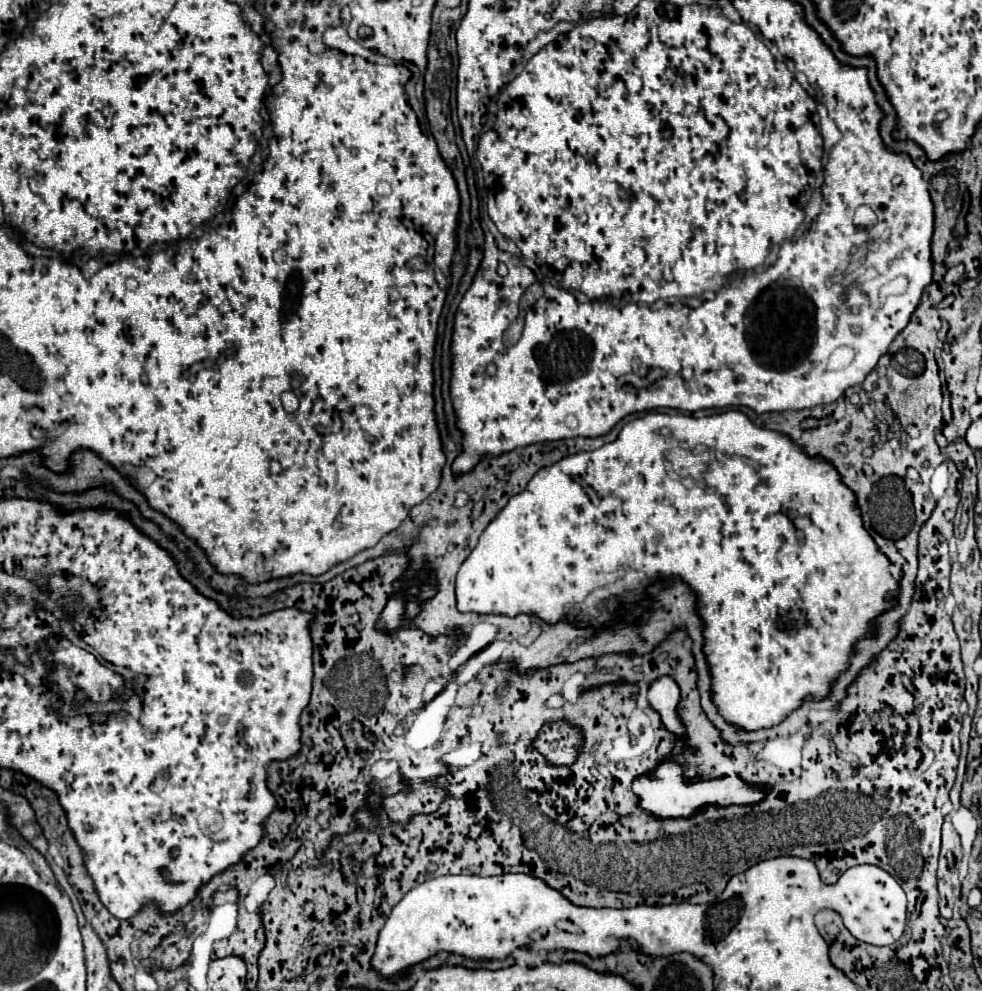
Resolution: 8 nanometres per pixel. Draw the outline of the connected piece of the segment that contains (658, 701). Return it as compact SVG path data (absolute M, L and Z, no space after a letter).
M673 678L655 680L649 686L647 700L659 712L667 730L675 730L675 734L683 738L683 726L679 726L679 718L675 718L675 706L679 702L679 686L675 686L675 680Z

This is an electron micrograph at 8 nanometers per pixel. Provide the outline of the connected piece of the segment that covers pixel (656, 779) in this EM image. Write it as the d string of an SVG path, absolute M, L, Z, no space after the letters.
M663 762L655 770L655 774L651 774L651 778L637 778L633 782L633 790L635 794L639 794L641 806L651 810L653 814L659 814L659 818L679 818L679 816L689 818L691 814L695 814L695 810L699 810L699 806L707 802L719 802L721 806L727 806L727 804L751 804L763 798L763 790L759 786L747 786L737 776L717 778L715 782L689 782L689 784L683 784L681 780L683 770L679 770L675 762Z

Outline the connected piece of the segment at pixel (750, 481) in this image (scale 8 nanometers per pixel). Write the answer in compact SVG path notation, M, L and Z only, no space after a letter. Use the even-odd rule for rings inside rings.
M727 410L723 414L713 414L705 418L649 412L643 418L635 418L627 422L621 428L615 442L603 444L601 448L591 452L569 454L563 460L537 470L535 476L529 480L527 488L521 494L511 496L505 508L501 508L495 520L491 520L489 526L483 530L477 546L473 548L473 552L467 556L467 560L461 564L457 572L455 594L457 594L459 612L503 614L503 616L529 614L551 624L561 622L561 616L565 614L565 618L579 628L591 626L593 630L599 630L599 628L605 628L609 622L625 620L625 618L627 620L631 618L631 622L637 624L637 618L641 618L641 614L651 606L651 598L647 598L645 594L647 588L653 584L651 578L671 578L671 576L679 576L697 596L695 610L703 622L703 654L711 672L711 700L727 724L743 730L773 728L781 724L793 710L797 710L807 698L811 700L827 698L831 692L831 686L849 668L849 660L855 652L857 640L871 634L877 616L897 606L899 582L901 582L901 570L889 562L889 558L879 550L871 534L865 530L855 492L843 482L841 474L829 460L825 460L823 456L813 456L813 458L807 456L803 448L797 446L789 436L755 426L751 418L741 410ZM695 446L703 446L707 450L705 452L689 450ZM665 462L671 462L677 474L681 476L687 474L701 484L697 484L697 488L685 488L681 482L671 480L665 472Z

